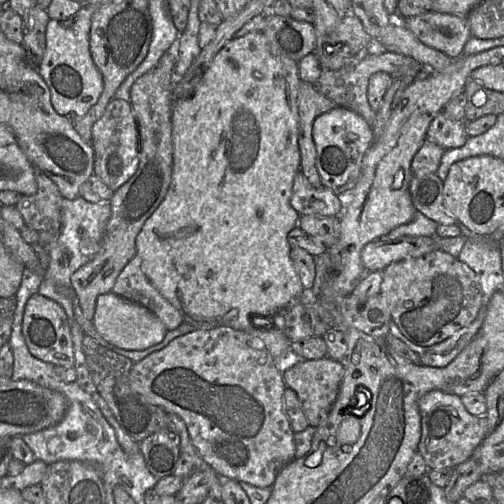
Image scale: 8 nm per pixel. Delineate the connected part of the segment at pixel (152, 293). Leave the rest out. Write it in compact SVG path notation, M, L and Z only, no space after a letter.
M135 255L117 277L112 292L148 308L163 322L167 331L177 328L184 321L183 316L154 287L141 265L142 259Z

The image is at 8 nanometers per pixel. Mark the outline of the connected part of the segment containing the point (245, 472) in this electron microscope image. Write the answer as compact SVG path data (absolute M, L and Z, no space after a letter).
M223 326L195 329L174 339L165 348L134 363L129 379L136 394L183 420L204 463L220 478L266 488L272 487L280 470L296 459L294 432L283 407L287 387L282 376L284 364L272 357L259 338Z

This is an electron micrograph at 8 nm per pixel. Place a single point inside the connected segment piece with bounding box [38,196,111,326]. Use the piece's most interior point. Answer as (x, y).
(83, 223)

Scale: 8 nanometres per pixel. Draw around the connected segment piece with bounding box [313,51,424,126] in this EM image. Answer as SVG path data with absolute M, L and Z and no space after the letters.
M385 51L377 56L368 54L357 64L349 65L339 70L322 69L320 77L313 85L322 95L332 100L336 106L356 112L372 126L376 118L376 112L370 107L367 99L368 82L371 75L376 72L386 72L392 75L406 69L420 71L422 68L424 67L410 56Z

